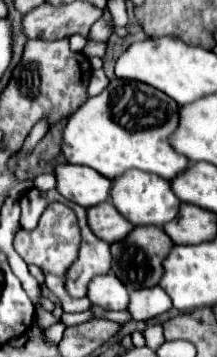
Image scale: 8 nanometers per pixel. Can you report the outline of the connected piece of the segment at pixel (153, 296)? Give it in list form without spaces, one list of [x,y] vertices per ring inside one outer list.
[[[160,286],[134,290],[130,294],[128,312],[132,314],[134,320],[150,320],[168,310],[172,310],[172,300]]]

